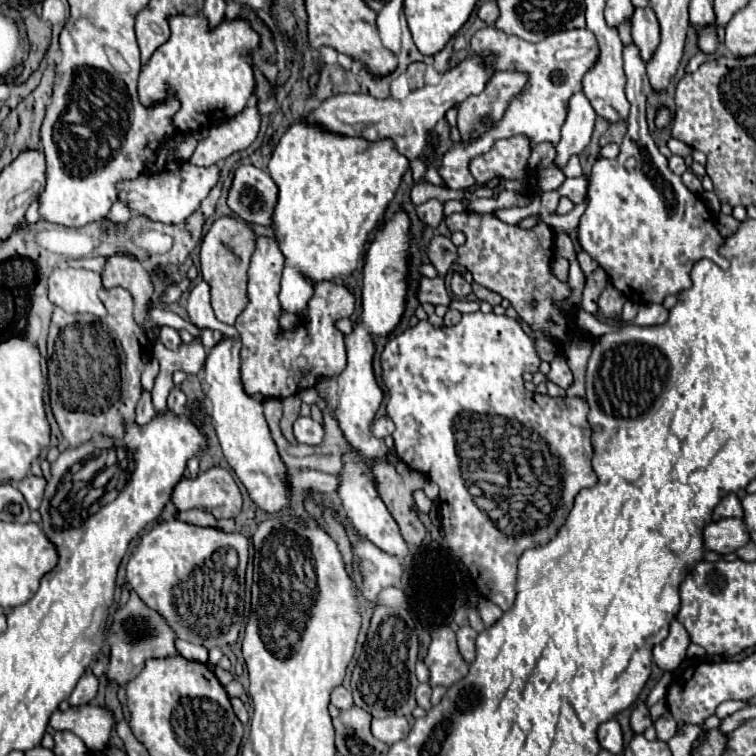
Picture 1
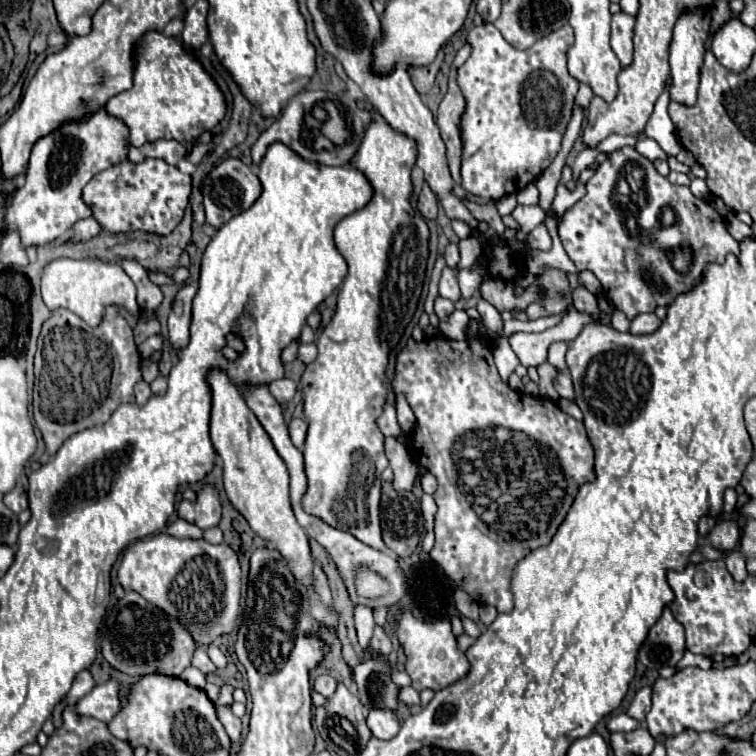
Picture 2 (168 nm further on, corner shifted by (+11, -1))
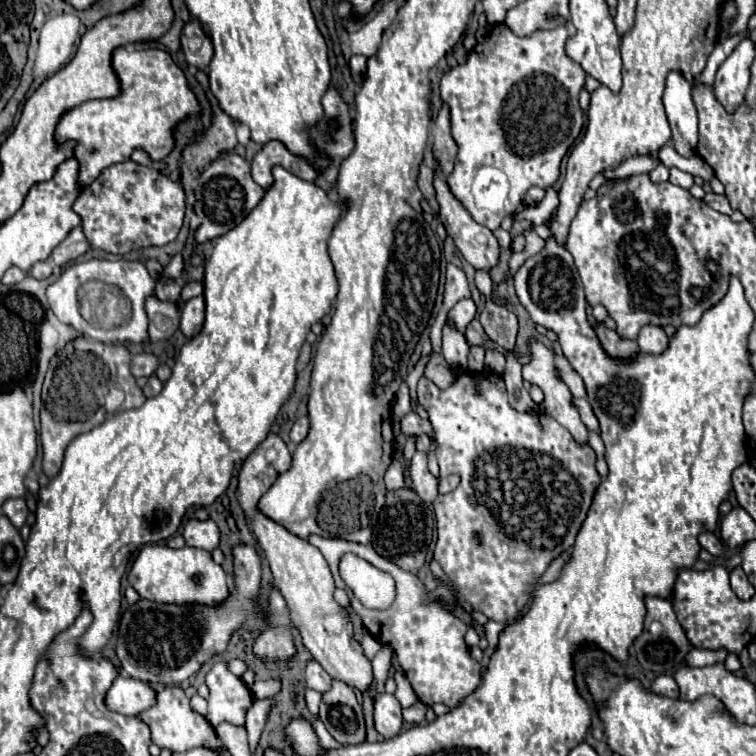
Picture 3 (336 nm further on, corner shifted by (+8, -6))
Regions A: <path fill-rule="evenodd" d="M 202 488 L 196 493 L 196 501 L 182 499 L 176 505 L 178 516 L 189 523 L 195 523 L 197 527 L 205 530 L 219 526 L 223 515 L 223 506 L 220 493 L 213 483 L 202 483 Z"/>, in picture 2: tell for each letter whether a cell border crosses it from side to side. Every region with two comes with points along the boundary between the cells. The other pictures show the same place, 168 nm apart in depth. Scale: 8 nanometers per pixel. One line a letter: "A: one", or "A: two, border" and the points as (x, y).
A: one

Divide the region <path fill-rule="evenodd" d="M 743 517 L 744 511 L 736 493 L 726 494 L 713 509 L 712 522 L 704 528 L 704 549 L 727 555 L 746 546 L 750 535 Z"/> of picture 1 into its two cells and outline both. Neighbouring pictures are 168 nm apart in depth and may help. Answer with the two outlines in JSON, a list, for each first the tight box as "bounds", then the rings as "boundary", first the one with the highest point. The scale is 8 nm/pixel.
[{"bounds":[712,493,744,522],"boundary":[[[729,493],[713,509],[712,521],[718,522],[718,520],[724,520],[725,518],[742,519],[743,517],[744,511],[739,498],[737,498],[736,493]]]},{"bounds":[703,518,750,555],"boundary":[[[725,518],[710,522],[703,531],[704,549],[727,555],[746,546],[750,541],[749,532],[739,518]]]}]

